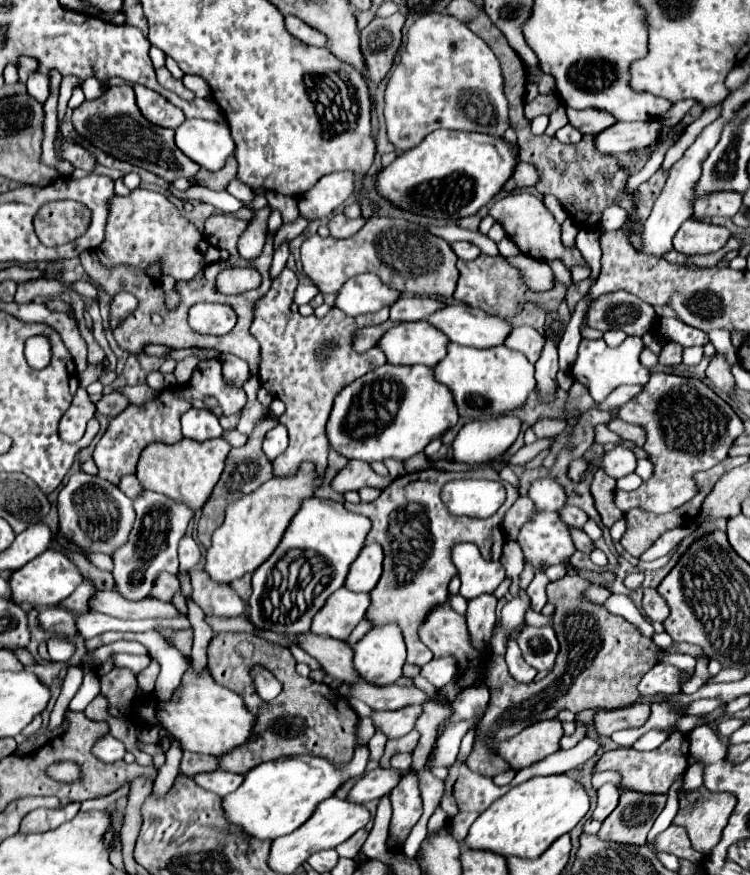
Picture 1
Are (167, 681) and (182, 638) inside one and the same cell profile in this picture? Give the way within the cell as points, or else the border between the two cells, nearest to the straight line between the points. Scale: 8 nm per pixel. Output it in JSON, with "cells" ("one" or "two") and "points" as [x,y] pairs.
{"cells":"two","points":[[154,630],[157,631],[170,645],[172,645],[172,647],[175,647],[176,649],[178,649],[178,651],[181,651],[185,656],[187,656]]}

